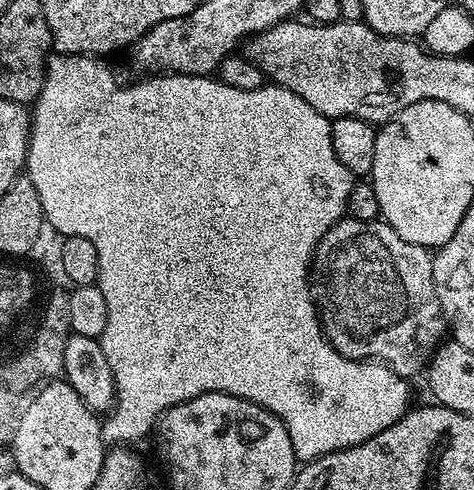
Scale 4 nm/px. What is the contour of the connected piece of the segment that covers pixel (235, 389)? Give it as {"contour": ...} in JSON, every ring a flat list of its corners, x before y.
{"contour":[[50,55,49,60,45,63,43,90,31,108,29,153,25,159,25,168,27,169,27,175,31,182,34,183,36,193,39,194,39,200,42,202,44,223,49,228,53,227,55,231,61,232,60,235,62,237,78,236,79,238,87,238,91,242,91,246,95,246,95,254,99,254,99,274,97,275,95,287,100,290,103,294,104,301,107,302,107,326,103,326,103,334,99,339,103,354,107,356,107,366,111,366,111,374,113,375,115,390,117,391,115,403,111,409,111,415,108,417,110,420,108,421,106,419,104,421,101,430,101,437,105,439,106,445,132,445,134,443,132,440,141,440,148,432,150,435,154,431,157,422,169,408,174,407,176,404,187,402,199,394,207,394,208,392,222,392,223,394,238,396,244,400,254,400,255,403,261,404,264,408,268,408,269,411,274,412,287,426,289,437,293,443,293,449,295,450,298,461,301,462,308,462,319,458,323,454,341,452,345,448,367,442,367,438,375,438,375,434,387,430,387,426,391,426,394,422,400,420,411,408,411,403,409,404,410,381,406,377,392,372,386,364,378,364,371,360,349,360,343,354,335,351,326,341,317,306,311,291,310,276,313,251,317,248,318,242,323,238,323,234,327,234,327,230,331,230,331,226,339,223,346,215,349,207,349,195,355,183,354,176,341,165,339,158,335,158,335,146,331,146,330,117,319,114,319,110,315,110,315,106,310,106,308,102,303,102,303,98,299,98,299,94,291,94,291,90,279,88,272,82,266,83,265,87,259,90,235,90,235,86,224,84,219,78,214,78,212,75,183,76,149,74,144,78,137,78,139,80,135,81,134,84,120,84,117,81,116,74,105,63,106,61,99,56]]}

